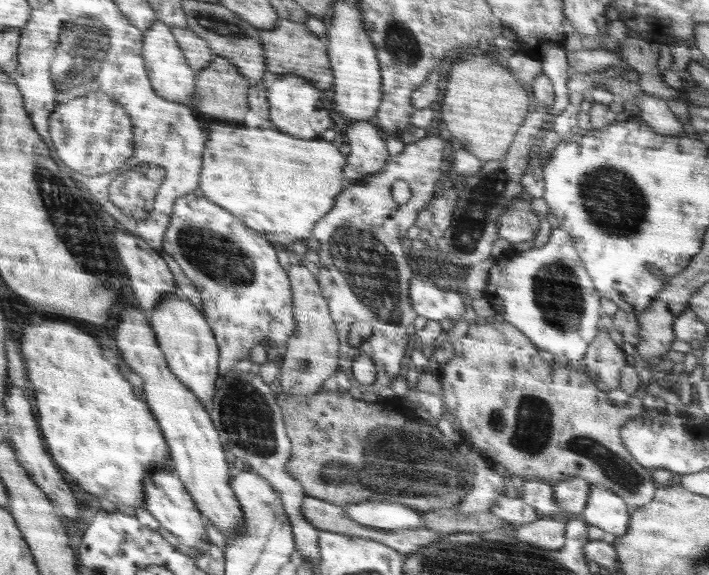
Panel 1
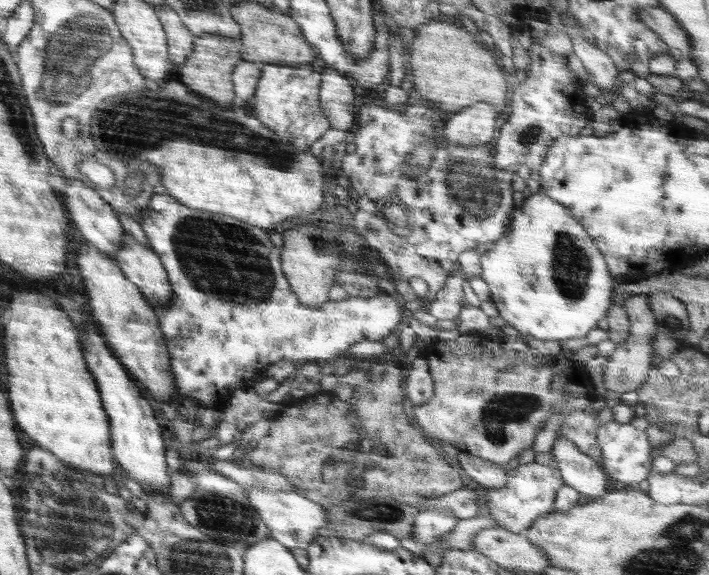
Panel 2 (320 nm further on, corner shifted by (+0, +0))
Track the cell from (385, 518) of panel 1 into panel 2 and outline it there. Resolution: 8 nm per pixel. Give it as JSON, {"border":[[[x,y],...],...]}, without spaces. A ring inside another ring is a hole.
{"border":[[[258,487],[246,489],[248,504],[256,509],[261,515],[261,519],[268,525],[271,532],[270,537],[290,550],[306,550],[318,538],[317,530],[324,528],[329,520],[325,515],[326,506],[302,496],[298,491],[271,492],[271,490]]]}

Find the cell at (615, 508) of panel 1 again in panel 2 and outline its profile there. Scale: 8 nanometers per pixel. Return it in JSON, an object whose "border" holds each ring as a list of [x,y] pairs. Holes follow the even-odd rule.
{"border":[[[557,436],[550,452],[565,485],[595,499],[612,490],[613,480],[610,476],[593,458],[578,450],[576,444]]]}

